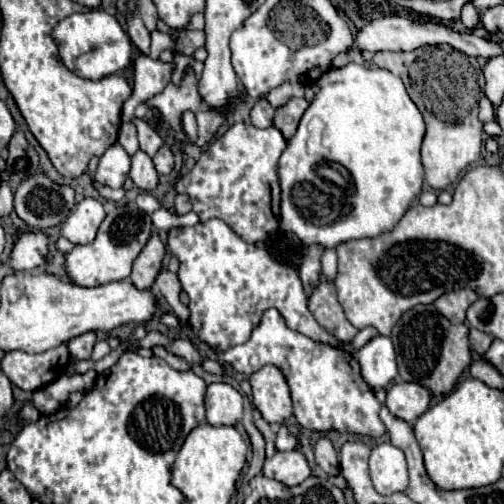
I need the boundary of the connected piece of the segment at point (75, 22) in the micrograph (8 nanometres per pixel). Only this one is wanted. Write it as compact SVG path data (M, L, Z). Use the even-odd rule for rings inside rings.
M93 10L87 14L73 14L61 20L53 32L53 38L59 46L59 54L63 64L81 78L101 80L111 74L119 74L131 64L131 40L127 32L121 28L115 16L105 10Z

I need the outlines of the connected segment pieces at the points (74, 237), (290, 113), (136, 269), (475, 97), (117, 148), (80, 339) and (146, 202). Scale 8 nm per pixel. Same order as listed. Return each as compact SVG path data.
M95 198L81 200L61 226L61 234L73 244L89 244L95 240L97 228L105 218L103 204Z
M289 98L289 102L285 106L275 108L273 126L277 130L281 130L285 140L289 140L295 134L297 124L299 124L299 120L301 120L307 106L309 106L309 102L305 98Z
M157 232L151 234L149 242L133 262L133 272L131 272L131 282L137 288L151 288L155 282L155 276L161 268L161 260L165 256L165 244Z
M443 44L443 46L421 46L411 52L377 52L373 56L375 66L383 66L399 76L423 114L427 132L421 146L421 162L425 168L425 180L433 190L445 190L453 184L461 170L479 160L483 144L483 122L479 122L479 100L483 98L479 86L479 70L473 60Z
M115 142L101 156L99 168L95 172L95 180L111 188L121 188L129 170L131 170L131 156L125 152L125 148L119 142Z
M87 332L87 334L81 334L73 340L67 342L67 348L69 348L69 354L71 354L71 360L85 360L91 356L91 350L95 346L95 332Z
M141 192L141 194L139 194L139 208L141 208L143 212L151 214L151 212L155 212L155 210L159 208L159 202L157 202L157 198L153 198L149 192Z

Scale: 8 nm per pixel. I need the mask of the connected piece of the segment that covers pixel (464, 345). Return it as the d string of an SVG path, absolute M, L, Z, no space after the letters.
M419 304L405 312L393 326L391 340L397 352L399 376L405 382L425 386L433 396L449 394L463 370L471 364L469 328L465 324L451 324L433 308L433 304Z

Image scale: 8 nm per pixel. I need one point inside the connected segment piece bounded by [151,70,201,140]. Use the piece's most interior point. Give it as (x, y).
(176, 98)

